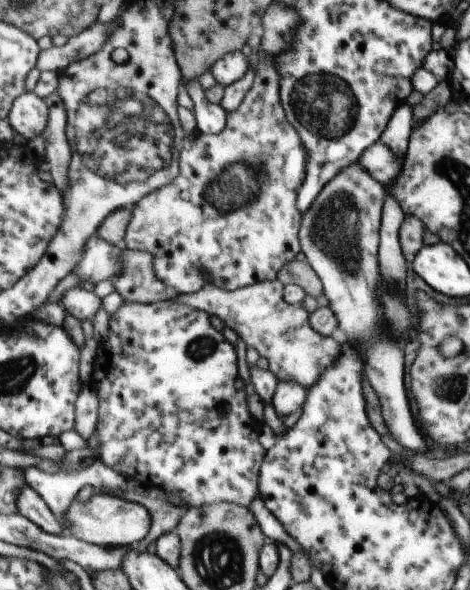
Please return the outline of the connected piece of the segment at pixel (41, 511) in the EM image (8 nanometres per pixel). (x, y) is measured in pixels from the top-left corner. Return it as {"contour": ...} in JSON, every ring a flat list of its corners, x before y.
{"contour":[[31,487,21,488,17,496,16,512,49,534,58,535,65,532,54,517,55,514,46,507,44,500]]}

